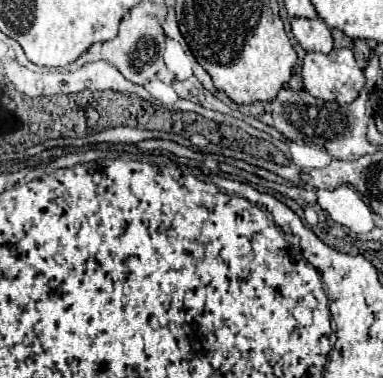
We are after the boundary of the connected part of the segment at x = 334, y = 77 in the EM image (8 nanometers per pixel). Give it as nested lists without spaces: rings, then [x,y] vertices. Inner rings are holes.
[[[341,48],[341,50],[331,50],[329,54],[323,52],[307,52],[305,60],[303,60],[303,84],[305,90],[309,94],[313,94],[315,98],[321,100],[335,100],[339,104],[349,104],[357,98],[357,94],[361,92],[363,84],[365,84],[365,76],[363,70],[357,66],[353,52],[349,48]]]

